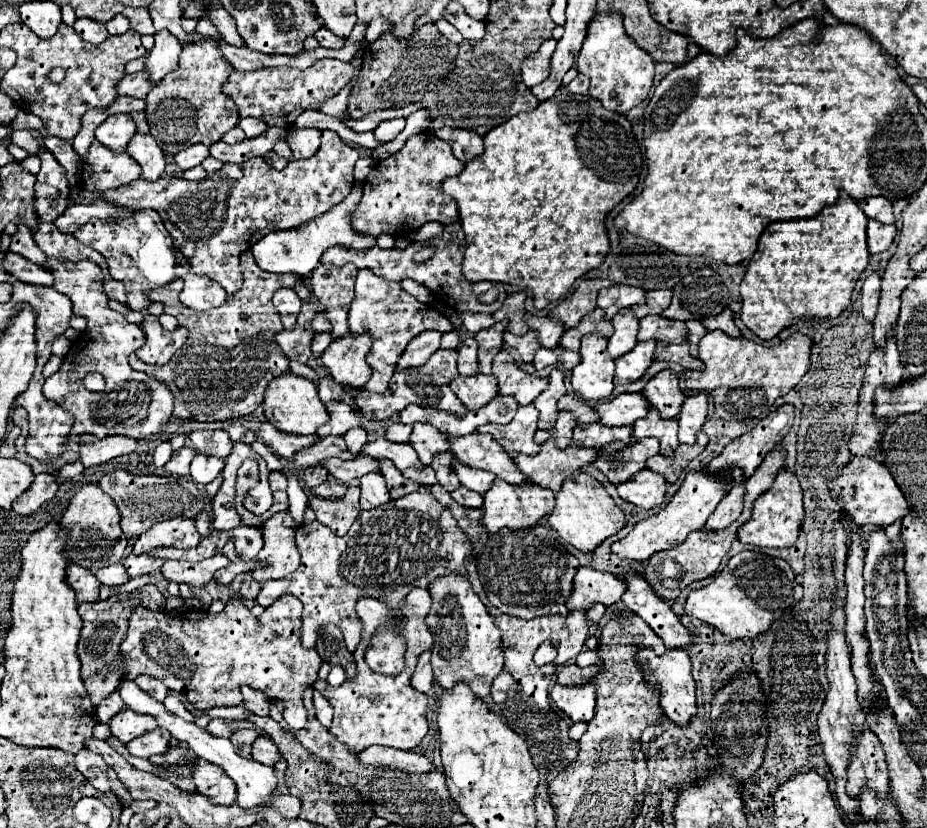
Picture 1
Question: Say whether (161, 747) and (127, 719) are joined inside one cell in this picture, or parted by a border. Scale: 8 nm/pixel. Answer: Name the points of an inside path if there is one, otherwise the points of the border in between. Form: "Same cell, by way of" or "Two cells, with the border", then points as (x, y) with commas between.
Two cells, with the border (126, 745), (131, 740), (143, 736), (143, 734), (148, 734), (158, 727)

